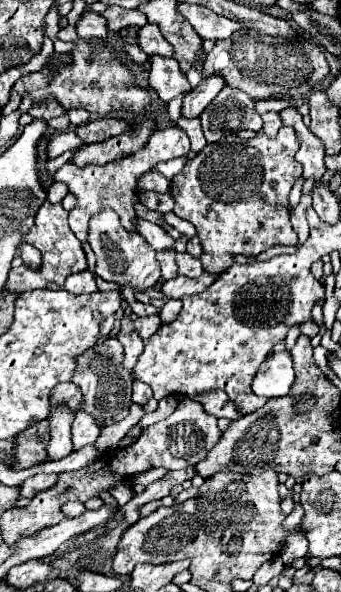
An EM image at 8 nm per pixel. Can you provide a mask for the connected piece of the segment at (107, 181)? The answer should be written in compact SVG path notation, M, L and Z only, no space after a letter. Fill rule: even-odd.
M169 126L165 130L155 130L153 136L149 138L149 142L145 144L145 148L141 148L139 152L131 154L131 156L125 156L121 160L115 160L115 162L109 162L105 166L85 166L85 168L79 168L71 162L63 164L53 180L59 180L59 182L65 182L69 186L69 192L75 194L77 198L77 204L75 208L69 212L69 226L73 230L73 234L81 240L81 242L87 242L87 232L89 232L89 218L97 212L103 210L103 206L115 210L119 214L119 220L123 222L123 226L127 230L135 230L133 222L137 220L137 214L133 210L133 206L139 202L137 200L137 190L135 190L135 184L137 180L155 168L155 164L159 162L165 162L169 158L177 158L177 156L185 156L189 152L189 138L187 134L179 128L179 126Z

